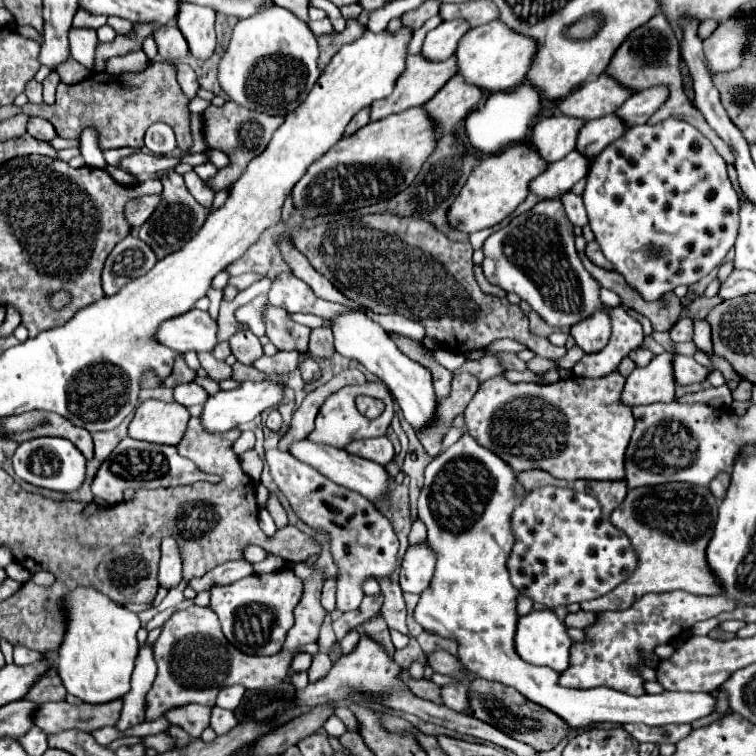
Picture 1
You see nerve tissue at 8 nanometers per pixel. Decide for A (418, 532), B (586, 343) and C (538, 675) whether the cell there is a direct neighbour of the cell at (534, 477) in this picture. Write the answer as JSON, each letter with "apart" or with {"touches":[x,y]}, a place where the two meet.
{"A":"apart","B":"apart","C":{"touches":[519,483]}}

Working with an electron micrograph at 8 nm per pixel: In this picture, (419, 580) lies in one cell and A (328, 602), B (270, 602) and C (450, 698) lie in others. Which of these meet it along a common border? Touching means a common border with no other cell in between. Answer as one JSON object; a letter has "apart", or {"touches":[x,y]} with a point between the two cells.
{"A":"apart","B":"apart","C":"apart"}

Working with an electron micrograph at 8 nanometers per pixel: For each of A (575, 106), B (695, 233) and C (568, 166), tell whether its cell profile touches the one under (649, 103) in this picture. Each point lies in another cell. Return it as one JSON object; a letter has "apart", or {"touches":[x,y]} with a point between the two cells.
{"A":{"touches":[623,102]},"B":{"touches":[637,124]},"C":"apart"}

